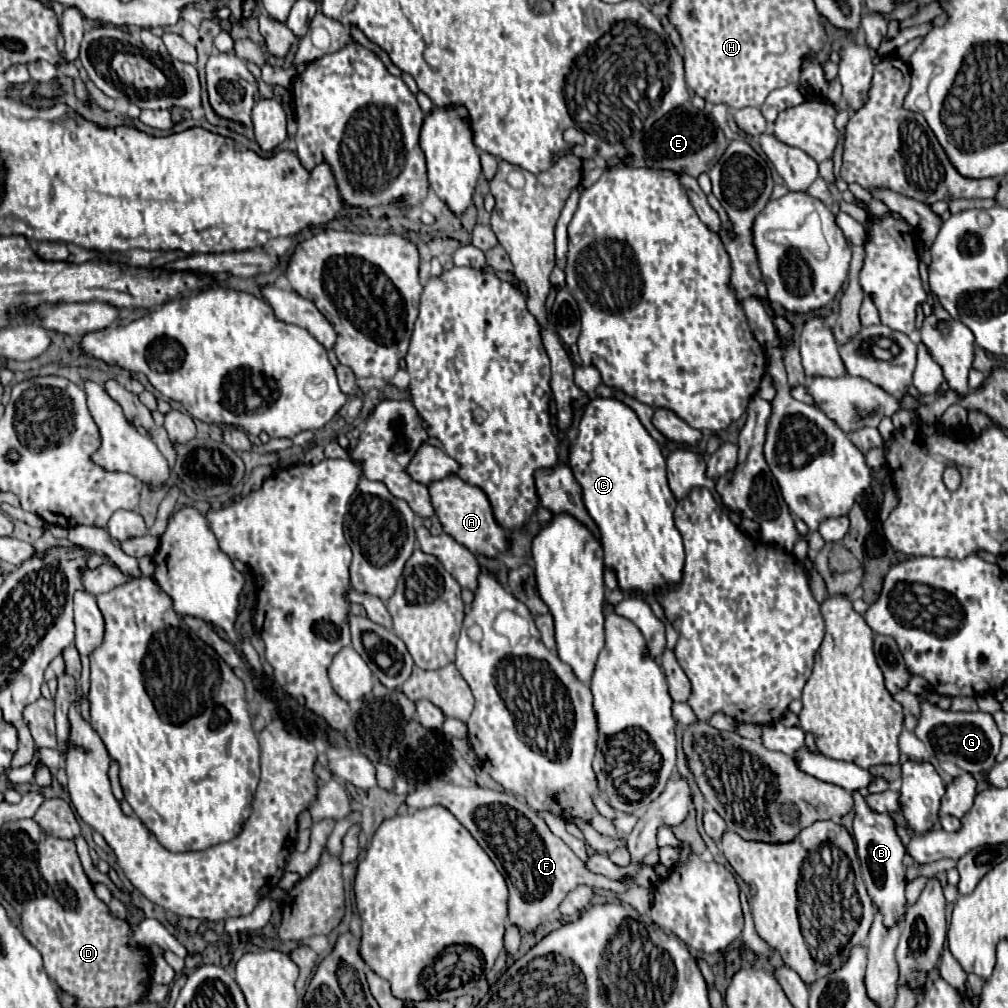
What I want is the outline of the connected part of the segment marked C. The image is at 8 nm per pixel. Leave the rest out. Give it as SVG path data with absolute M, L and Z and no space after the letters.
M591 398L585 404L583 418L579 422L579 434L571 446L569 466L575 474L575 480L583 488L583 502L599 526L601 544L605 550L605 566L617 572L619 588L629 594L633 590L655 592L659 586L673 584L681 580L685 552L681 534L673 524L675 496L669 490L665 476L665 458L659 444L649 436L645 426L639 422L637 414L617 398Z

